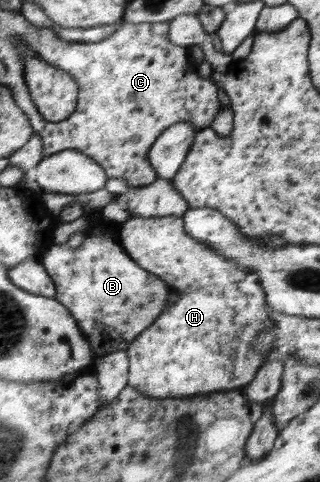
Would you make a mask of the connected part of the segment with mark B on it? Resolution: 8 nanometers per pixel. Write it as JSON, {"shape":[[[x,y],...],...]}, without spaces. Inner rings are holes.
{"shape":[[[96,212],[99,219],[88,228],[82,244],[72,249],[68,243],[61,245],[54,244],[48,247],[44,254],[44,269],[47,275],[54,281],[56,292],[53,296],[77,319],[86,340],[90,343],[94,358],[110,355],[114,351],[127,351],[142,331],[148,330],[156,318],[160,316],[164,304],[168,302],[172,289],[161,277],[141,268],[136,261],[125,251],[121,239],[113,237],[114,229],[118,229],[120,235],[121,223],[111,221],[108,212]]]}

